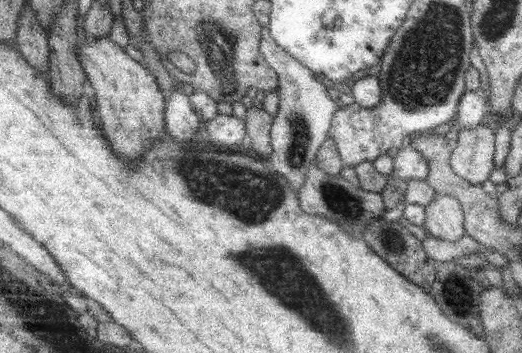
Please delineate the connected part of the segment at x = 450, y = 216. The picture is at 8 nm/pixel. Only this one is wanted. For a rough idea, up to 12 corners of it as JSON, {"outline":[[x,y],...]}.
{"outline":[[436,193],[425,206],[429,236],[458,242],[465,234],[461,204]]}

